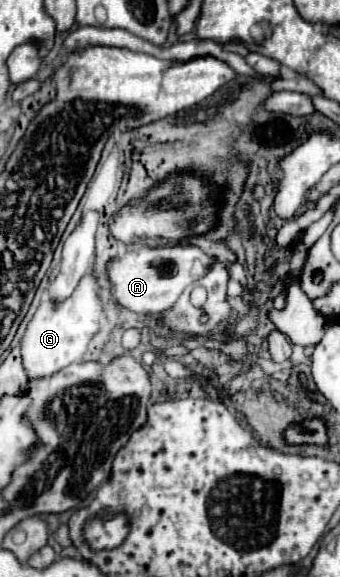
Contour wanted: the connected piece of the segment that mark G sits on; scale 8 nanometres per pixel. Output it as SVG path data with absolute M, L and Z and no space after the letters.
M90 269L88 275L80 281L78 289L64 303L54 305L54 301L44 301L38 307L20 341L20 351L22 351L24 371L28 373L28 381L40 377L52 377L52 373L58 373L60 369L82 359L90 339L100 327L102 305L96 291L98 291L98 283L94 279L94 271Z

